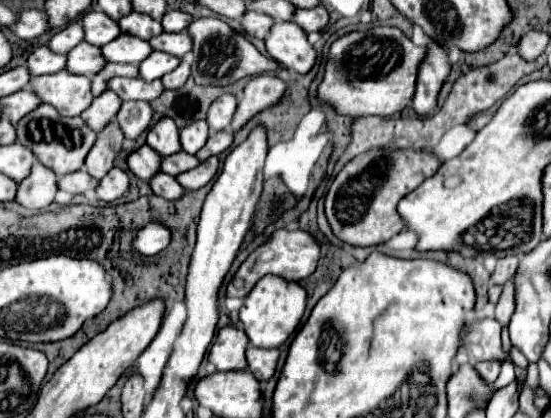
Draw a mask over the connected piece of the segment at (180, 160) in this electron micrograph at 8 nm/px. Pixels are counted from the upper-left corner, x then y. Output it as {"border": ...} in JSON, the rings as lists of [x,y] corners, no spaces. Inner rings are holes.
{"border":[[[178,151],[174,155],[168,155],[168,157],[162,157],[162,163],[160,163],[160,169],[172,177],[176,177],[178,173],[182,171],[188,171],[188,169],[194,169],[200,161],[190,155],[190,153],[184,153],[184,151]]]}

